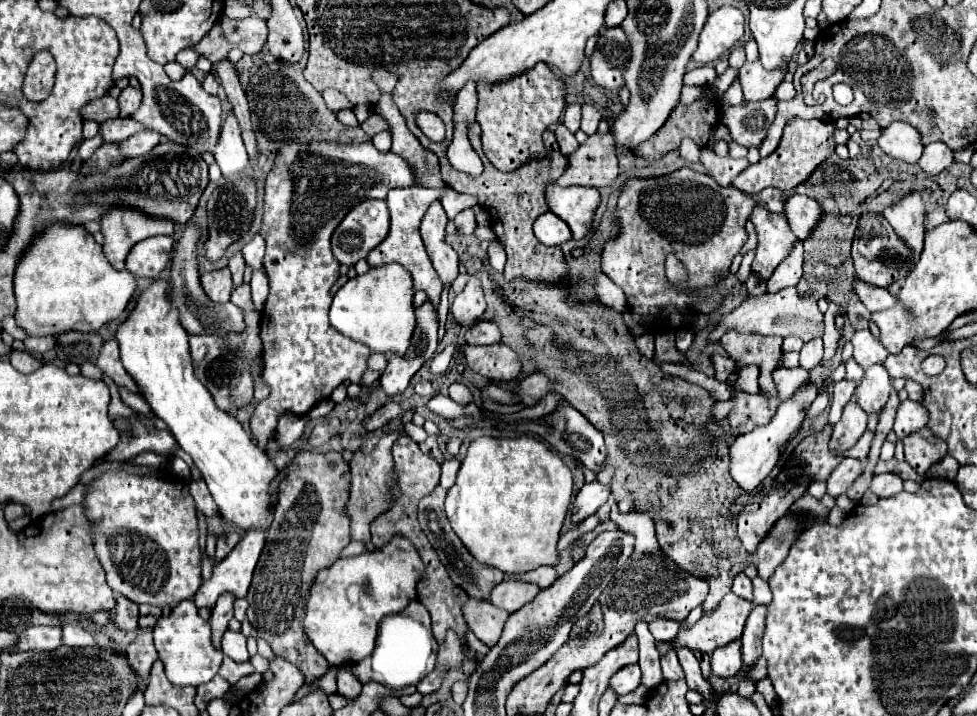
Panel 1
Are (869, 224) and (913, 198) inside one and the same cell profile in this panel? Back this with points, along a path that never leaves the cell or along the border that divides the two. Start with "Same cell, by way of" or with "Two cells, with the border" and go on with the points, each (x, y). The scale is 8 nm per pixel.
Two cells, with the border (883, 214), (884, 219), (890, 223), (896, 235), (911, 251), (910, 263)

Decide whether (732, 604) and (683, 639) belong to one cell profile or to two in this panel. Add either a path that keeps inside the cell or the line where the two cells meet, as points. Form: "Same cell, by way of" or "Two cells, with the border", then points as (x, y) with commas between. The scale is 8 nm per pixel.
Same cell, by way of (700, 629)

